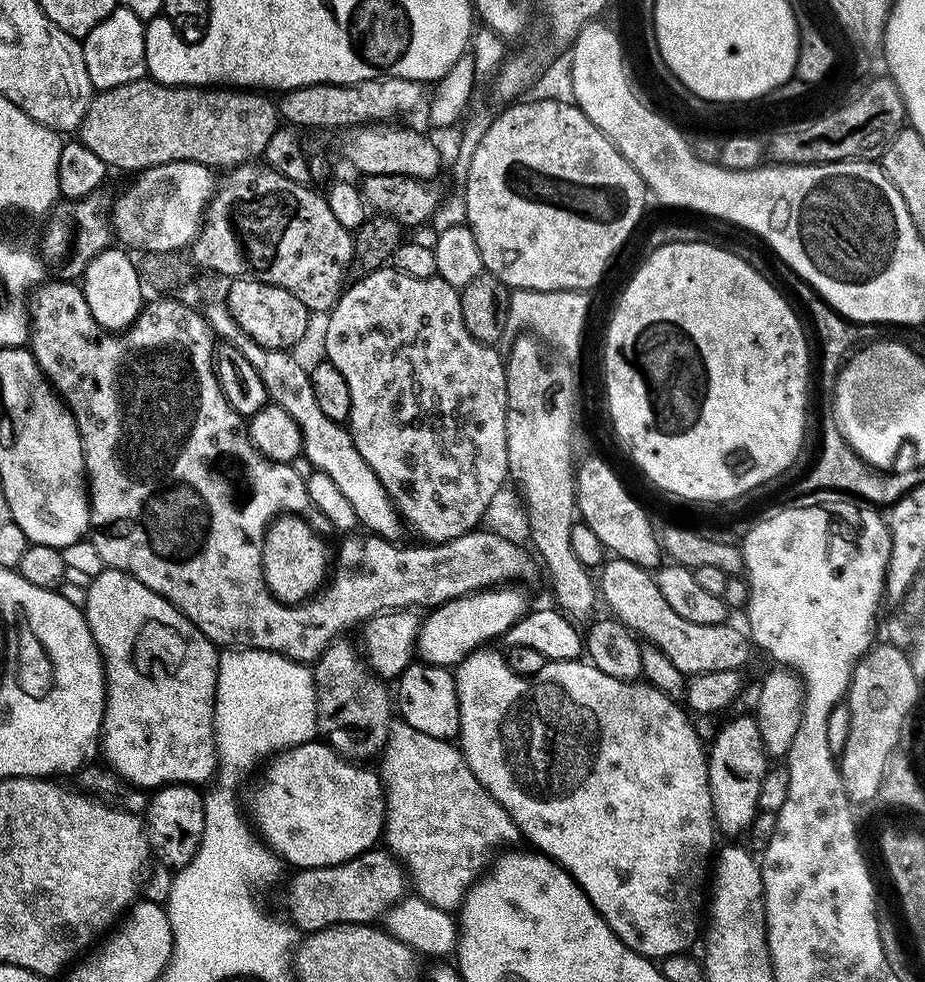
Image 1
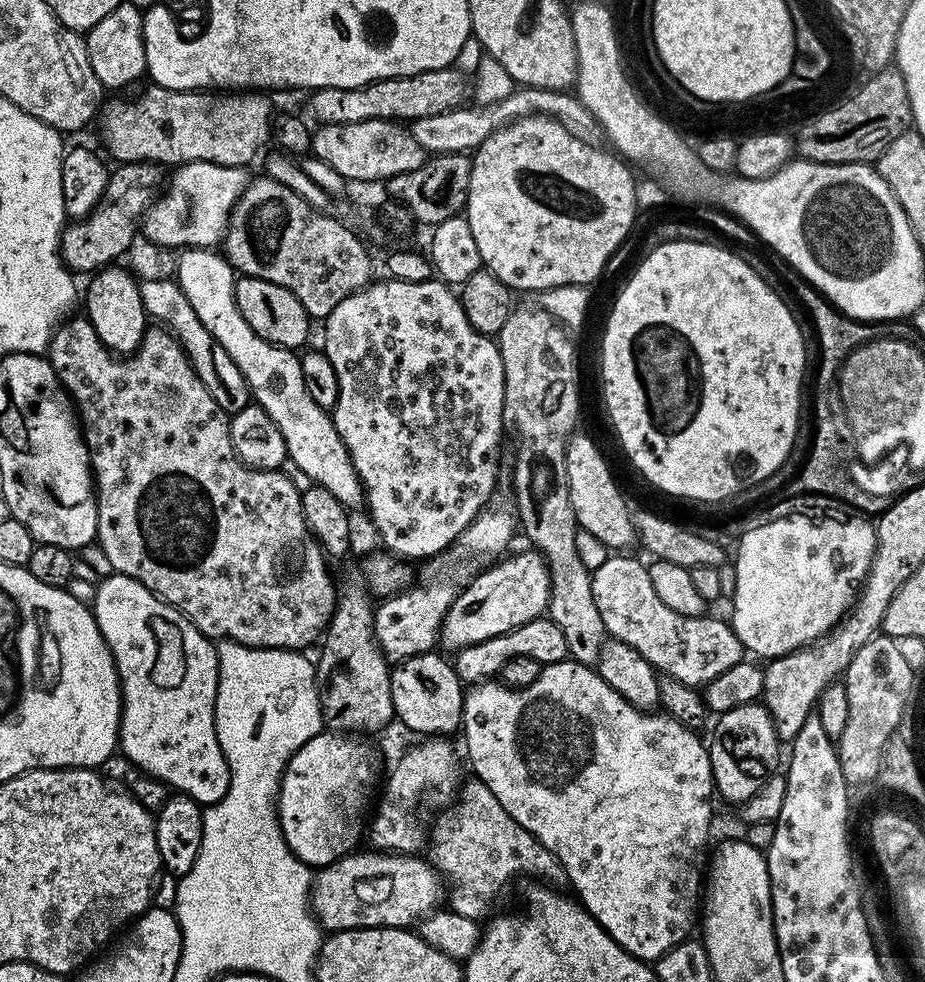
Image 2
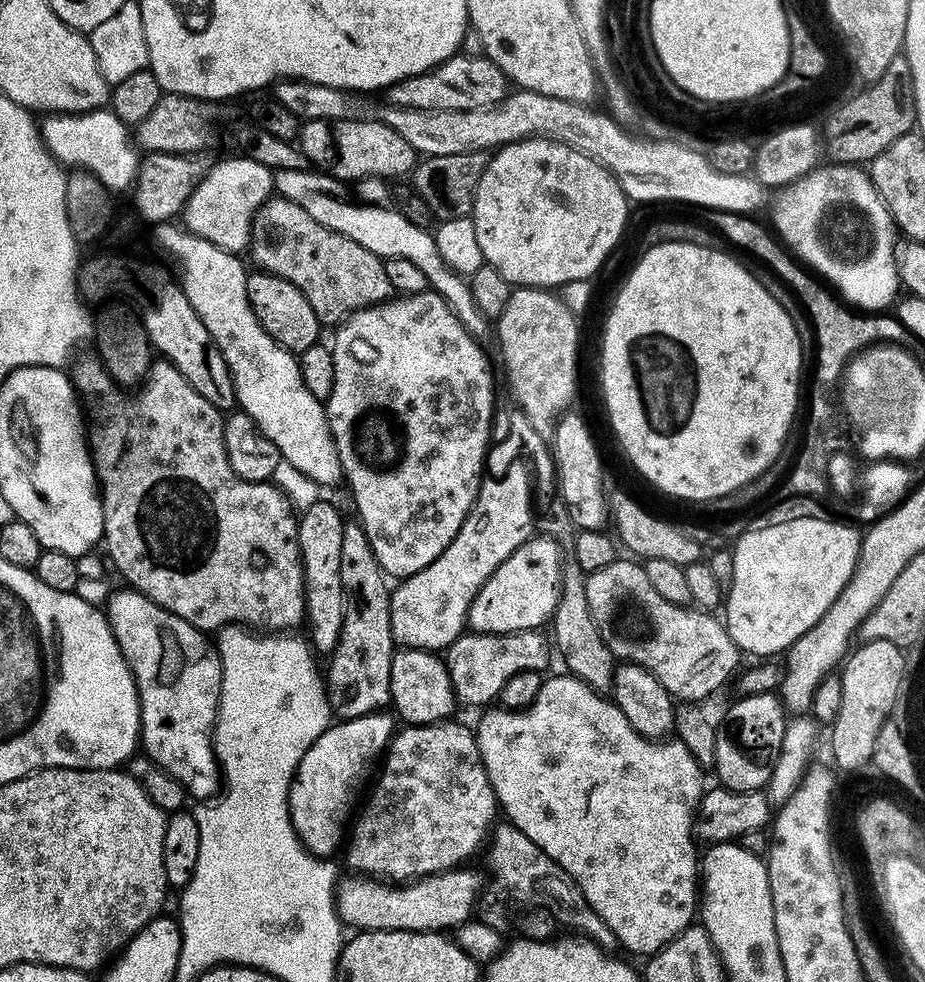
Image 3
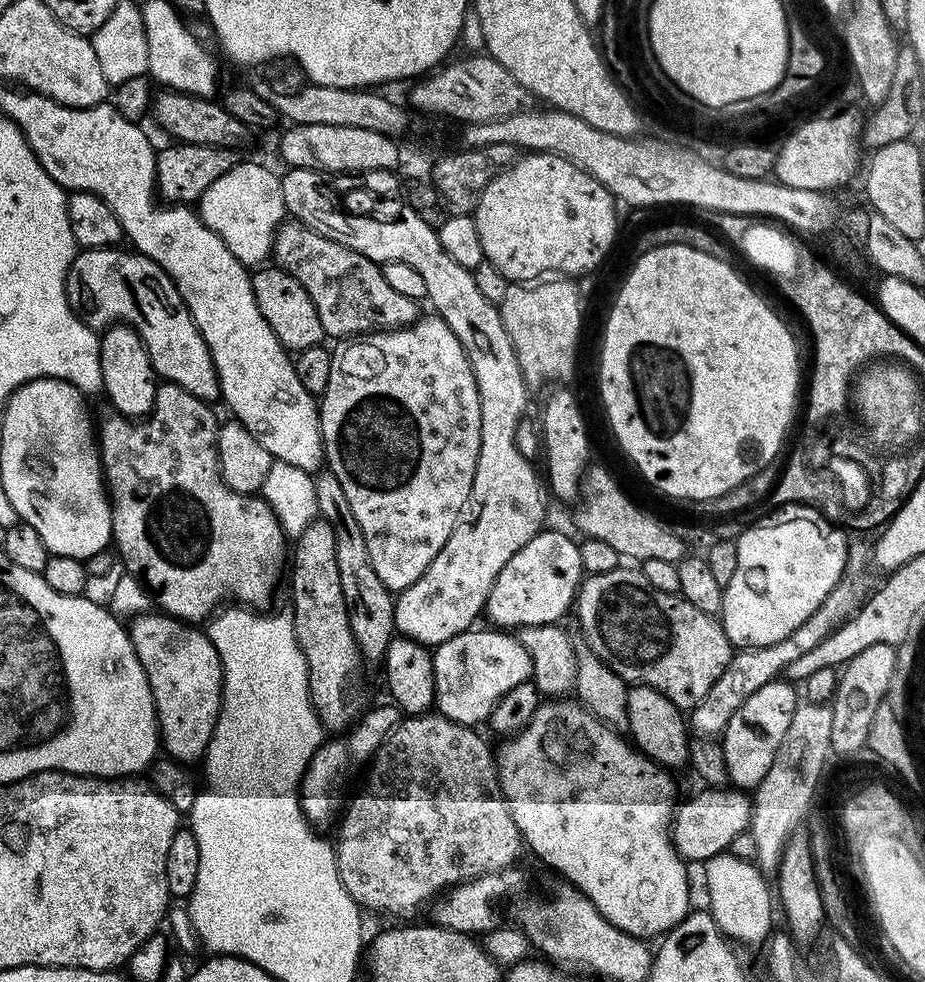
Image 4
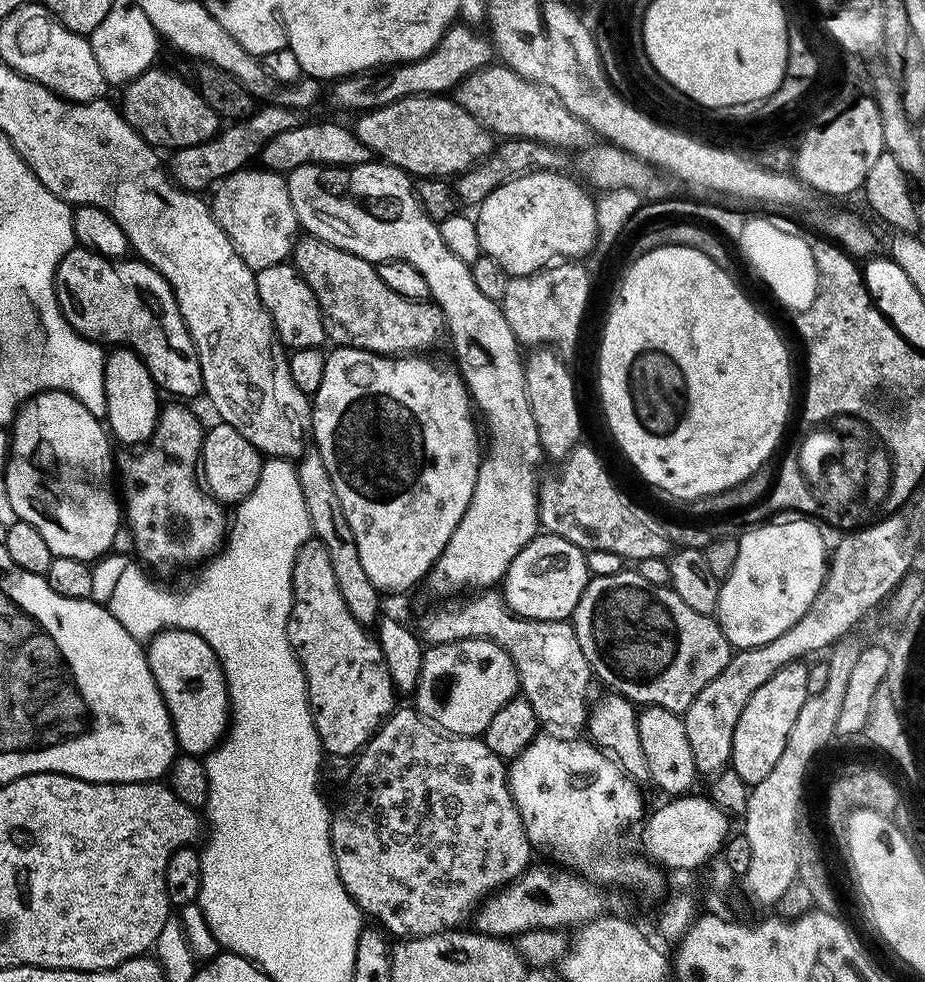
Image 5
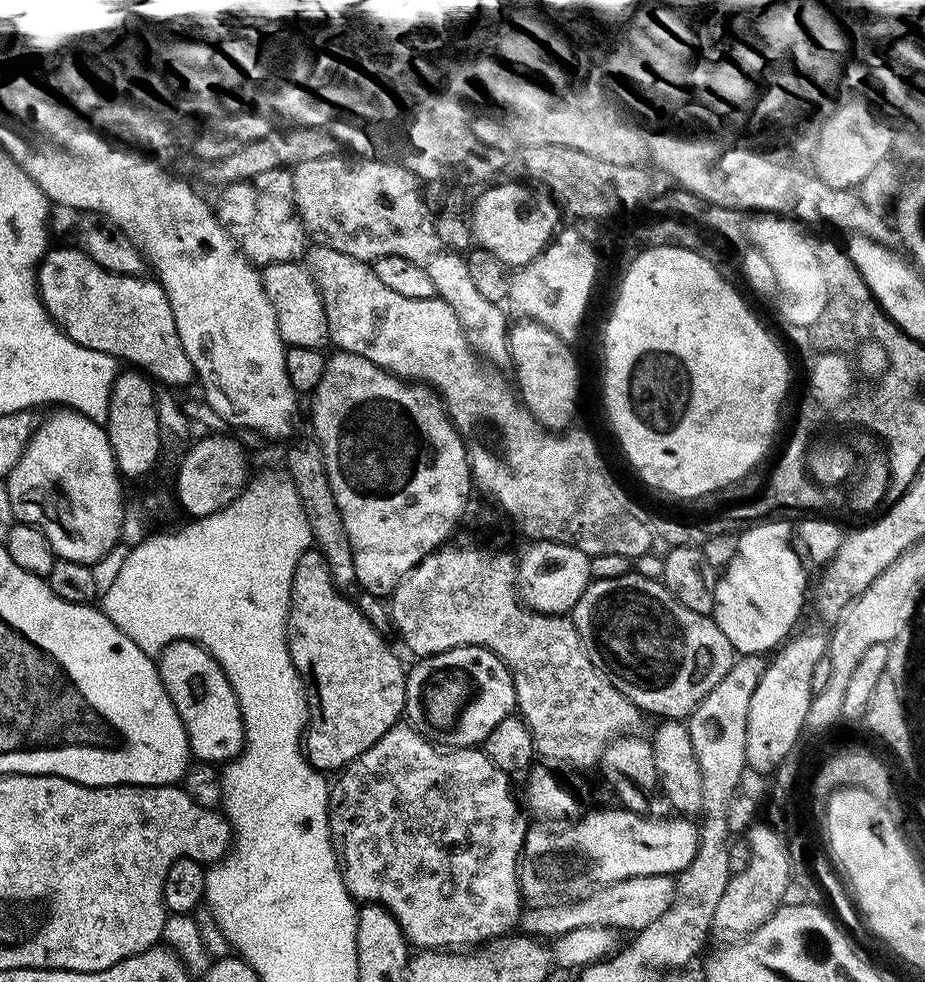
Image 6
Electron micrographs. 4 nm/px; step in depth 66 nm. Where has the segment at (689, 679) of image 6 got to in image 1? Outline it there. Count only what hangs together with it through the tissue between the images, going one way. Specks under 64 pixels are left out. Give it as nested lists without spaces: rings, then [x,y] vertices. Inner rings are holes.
[[[612,558],[599,569],[598,592],[608,603],[607,610],[647,643],[653,644],[678,670],[684,672],[685,677],[698,676],[702,672],[717,672],[718,670],[743,669],[748,660],[750,640],[743,631],[740,632],[725,622],[720,625],[699,625],[688,622],[677,613],[662,598],[662,593],[656,585],[655,575],[649,569],[639,568],[634,562]]]

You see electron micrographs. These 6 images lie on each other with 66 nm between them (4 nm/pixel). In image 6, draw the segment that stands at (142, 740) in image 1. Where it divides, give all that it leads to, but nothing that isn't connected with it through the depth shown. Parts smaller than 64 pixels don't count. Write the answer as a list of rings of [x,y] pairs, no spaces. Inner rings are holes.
[[[173,640],[158,653],[158,667],[166,694],[184,723],[191,755],[217,766],[235,760],[244,748],[244,723],[238,698],[220,663],[193,640]]]

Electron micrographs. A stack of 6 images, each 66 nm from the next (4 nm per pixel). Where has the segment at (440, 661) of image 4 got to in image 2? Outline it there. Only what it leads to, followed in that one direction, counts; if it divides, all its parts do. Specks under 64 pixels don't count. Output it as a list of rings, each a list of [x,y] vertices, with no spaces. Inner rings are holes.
[[[541,618],[526,622],[526,626],[510,629],[506,634],[498,634],[494,638],[486,638],[486,642],[478,642],[474,646],[466,646],[455,653],[454,667],[465,685],[471,686],[493,679],[510,658],[525,656],[534,658],[540,665],[557,664],[569,659],[566,637],[553,620]]]

